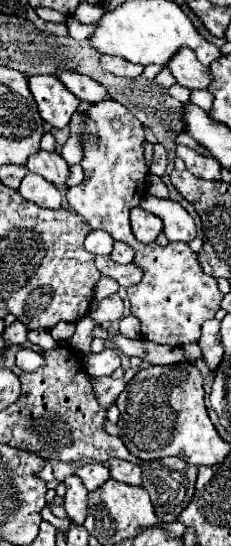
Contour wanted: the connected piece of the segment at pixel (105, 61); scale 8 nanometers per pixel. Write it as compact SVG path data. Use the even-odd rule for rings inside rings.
M100 56L100 64L104 70L116 74L116 76L128 76L128 78L138 78L144 70L144 66L140 64L132 64L124 58L116 58L116 56Z

